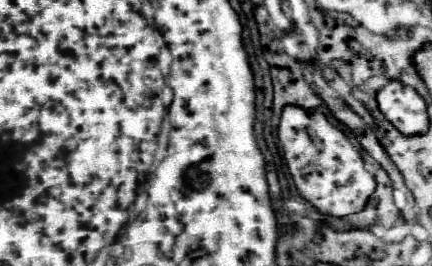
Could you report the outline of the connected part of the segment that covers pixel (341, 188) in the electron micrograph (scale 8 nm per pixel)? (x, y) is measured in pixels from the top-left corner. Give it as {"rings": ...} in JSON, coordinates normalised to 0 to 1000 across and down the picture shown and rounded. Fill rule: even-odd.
{"rings":[[[664,395],[650,425],[641,508],[692,733],[743,808],[803,816],[845,786],[868,718],[868,665],[845,635],[831,568],[803,508],[775,485],[748,425]]]}

